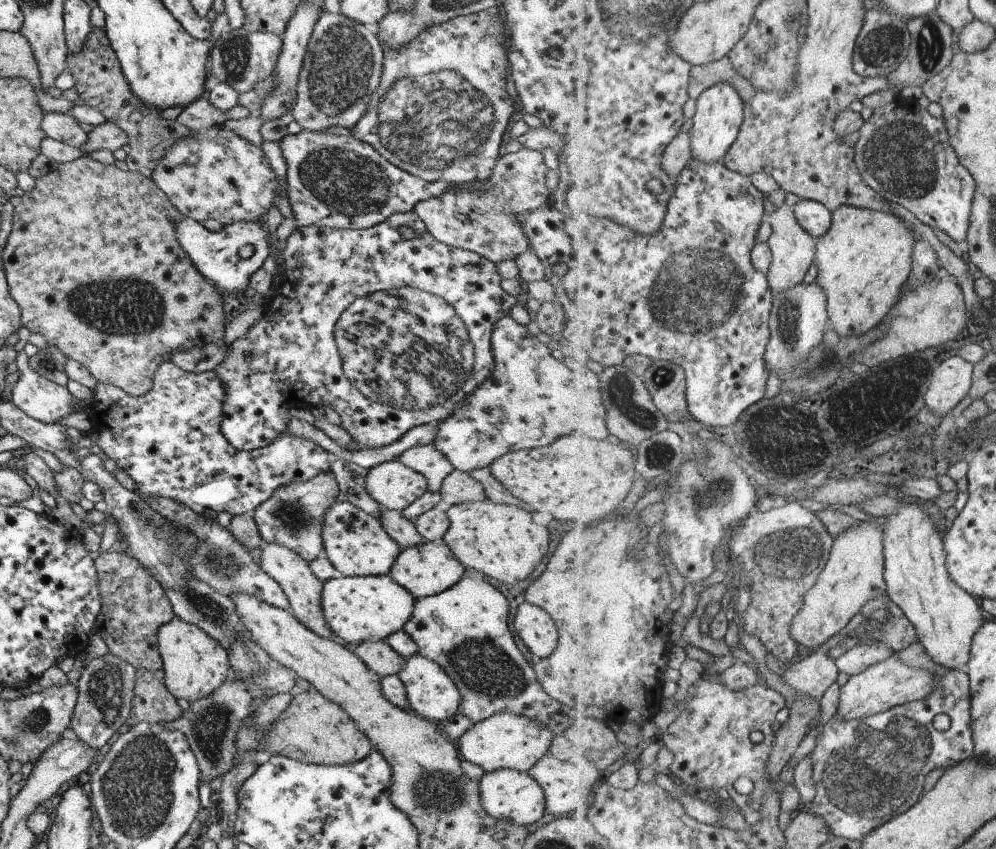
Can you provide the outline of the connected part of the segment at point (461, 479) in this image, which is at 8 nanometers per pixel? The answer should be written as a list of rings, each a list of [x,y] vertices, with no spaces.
[[[457,469],[443,478],[438,492],[440,499],[449,506],[487,499],[481,484],[466,472]]]

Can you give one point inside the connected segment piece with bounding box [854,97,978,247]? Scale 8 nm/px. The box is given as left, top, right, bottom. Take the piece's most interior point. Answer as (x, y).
(905, 154)

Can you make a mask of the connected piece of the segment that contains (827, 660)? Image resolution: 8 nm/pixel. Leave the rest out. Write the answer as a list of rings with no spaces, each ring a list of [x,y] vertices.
[[[825,645],[814,651],[805,652],[783,672],[785,680],[803,694],[821,698],[825,690],[837,682],[839,667],[836,660],[827,654]]]

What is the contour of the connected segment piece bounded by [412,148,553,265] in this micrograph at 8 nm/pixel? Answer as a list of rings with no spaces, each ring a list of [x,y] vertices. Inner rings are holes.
[[[519,149],[514,153],[506,153],[496,160],[490,177],[485,181],[484,190],[465,188],[443,191],[439,196],[419,201],[412,211],[423,222],[425,230],[439,242],[447,246],[459,247],[476,252],[479,256],[490,260],[494,265],[501,261],[513,261],[517,255],[529,250],[527,237],[522,231],[516,215],[537,210],[549,204],[552,187],[552,163],[543,152],[531,149]]]

